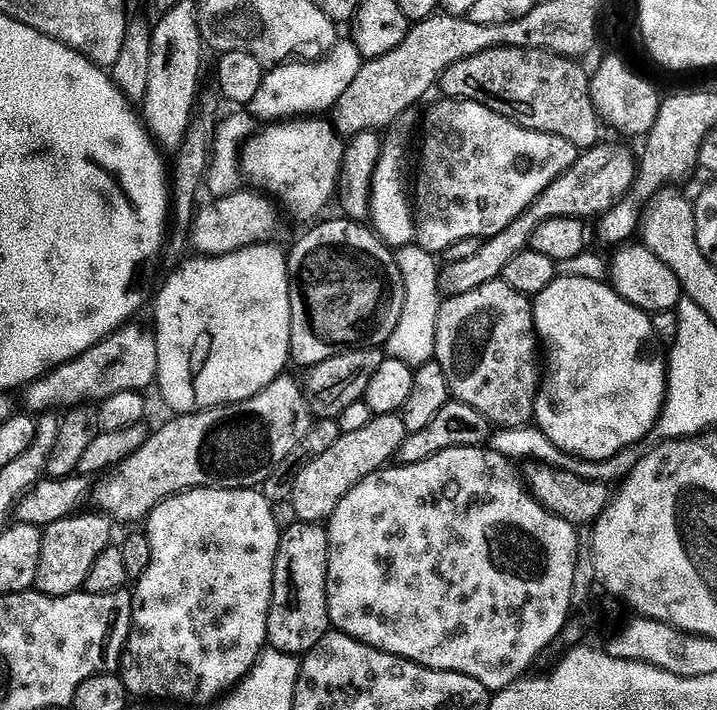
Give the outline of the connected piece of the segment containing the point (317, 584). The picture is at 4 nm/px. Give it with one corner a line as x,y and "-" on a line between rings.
297,522
283,529
274,562
272,605
268,615
271,651
297,658
308,655
332,628
328,613
328,530
323,523

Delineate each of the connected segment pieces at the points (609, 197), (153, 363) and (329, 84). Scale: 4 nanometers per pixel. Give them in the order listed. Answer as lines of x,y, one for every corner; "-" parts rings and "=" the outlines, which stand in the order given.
607,142
587,149
583,154
577,155
574,166
570,166
570,170
563,172
553,184
546,186
546,190
539,198
522,215
514,218
514,222
510,222
510,226
506,226
506,230
502,230
496,236
487,237
480,245
480,252
474,254
474,258
466,258
466,262
454,262
447,265
441,271
438,279
439,291
444,291
443,295
449,298
466,294
468,291
474,290
476,287
482,286
491,280
501,279
506,270
506,262
510,262
510,258
514,258
514,254
523,252
529,247
532,234
539,224
550,218
574,218
575,220
582,221
587,221
589,219
588,216
598,218
605,212
608,212
614,204
624,199
632,191
632,185
636,183
637,175
638,160
637,157
632,157
630,149
623,148
620,144
607,144
=
132,327
121,328
100,344
86,350
86,354
82,354
77,360
58,366
27,385
23,395
25,394
24,404
29,409
25,409
32,414
56,414
61,410
95,405
110,398
110,394
143,393
144,388
153,387
156,384
158,370
158,346
155,335
149,329
147,332
144,328
=
338,42
326,55
319,60
309,60
307,62
289,62
273,67
265,71
262,87
258,94
254,94
254,102
250,105
250,112
257,121
264,122
287,122
293,118
312,118
317,114
327,113
346,94
350,82
358,78
358,70
362,63
362,57
358,54
356,47
351,42

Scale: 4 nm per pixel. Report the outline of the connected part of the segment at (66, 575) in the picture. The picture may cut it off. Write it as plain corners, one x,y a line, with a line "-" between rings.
73,514
65,520
59,520
43,529
42,554
38,558
35,591
45,596
69,596
81,591
84,587
86,574
94,564
94,558
102,554
113,543
113,521
102,514
96,516
80,516

